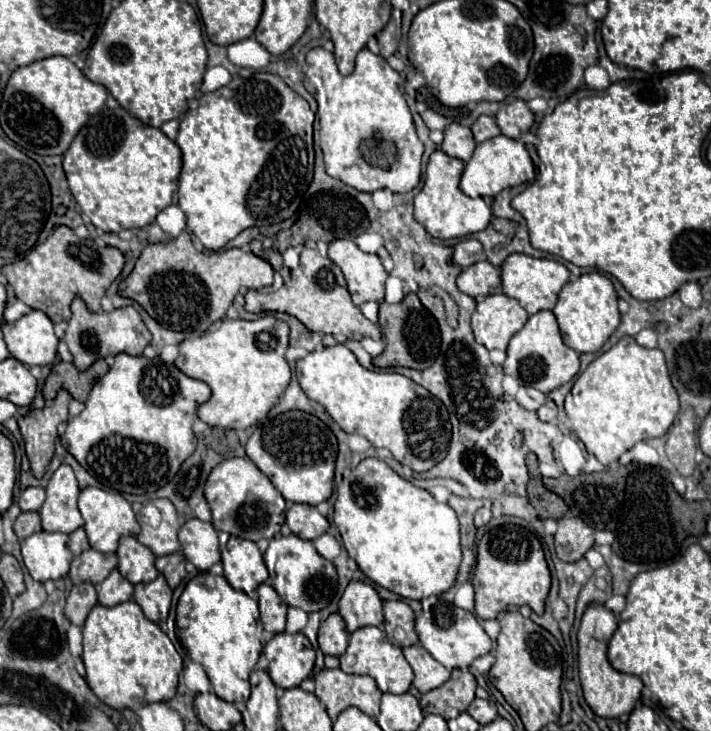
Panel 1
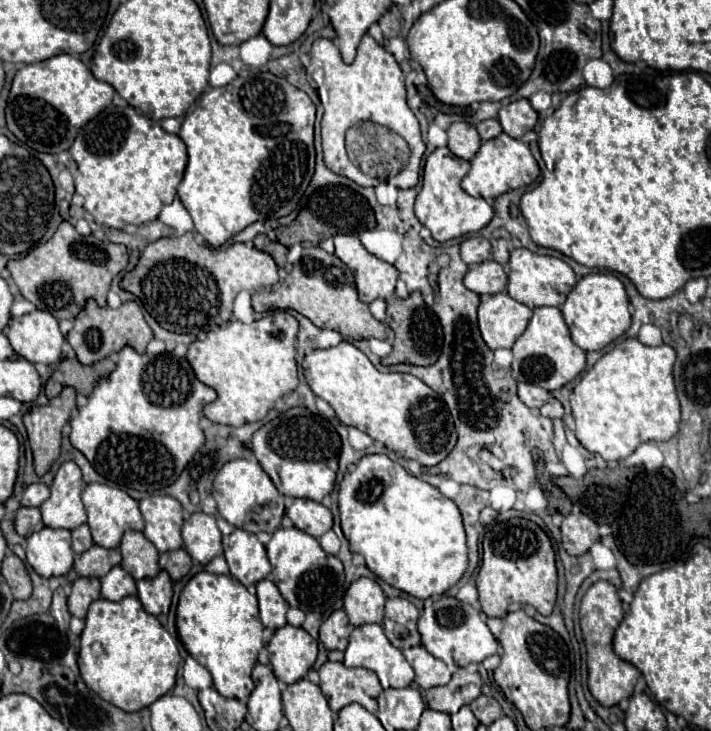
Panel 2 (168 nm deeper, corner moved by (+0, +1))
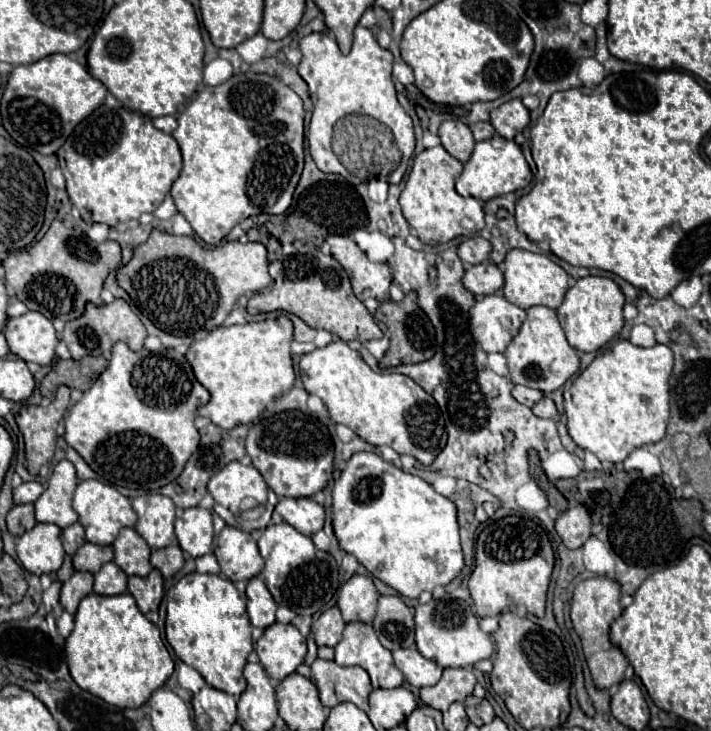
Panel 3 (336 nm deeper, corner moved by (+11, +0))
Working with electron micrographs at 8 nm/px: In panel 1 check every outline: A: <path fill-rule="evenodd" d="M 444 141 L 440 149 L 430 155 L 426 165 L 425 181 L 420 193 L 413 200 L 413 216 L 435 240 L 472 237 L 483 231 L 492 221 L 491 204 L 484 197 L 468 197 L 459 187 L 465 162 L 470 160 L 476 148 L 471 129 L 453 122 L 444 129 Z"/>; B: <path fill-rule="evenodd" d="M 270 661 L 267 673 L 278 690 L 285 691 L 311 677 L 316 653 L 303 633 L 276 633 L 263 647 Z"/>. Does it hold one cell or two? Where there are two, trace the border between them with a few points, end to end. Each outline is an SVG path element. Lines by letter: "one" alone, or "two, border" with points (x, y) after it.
A: two, border (439, 150), (441, 149), (449, 156), (459, 158), (464, 162)
B: one

